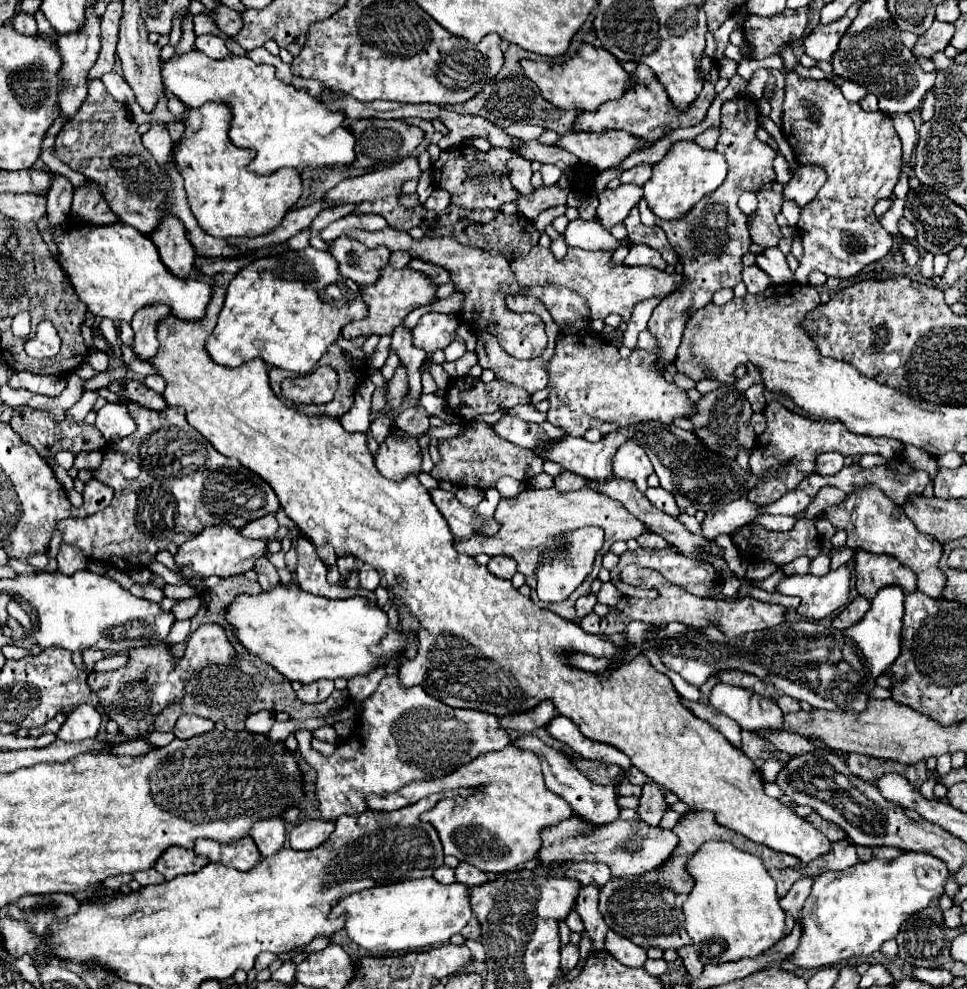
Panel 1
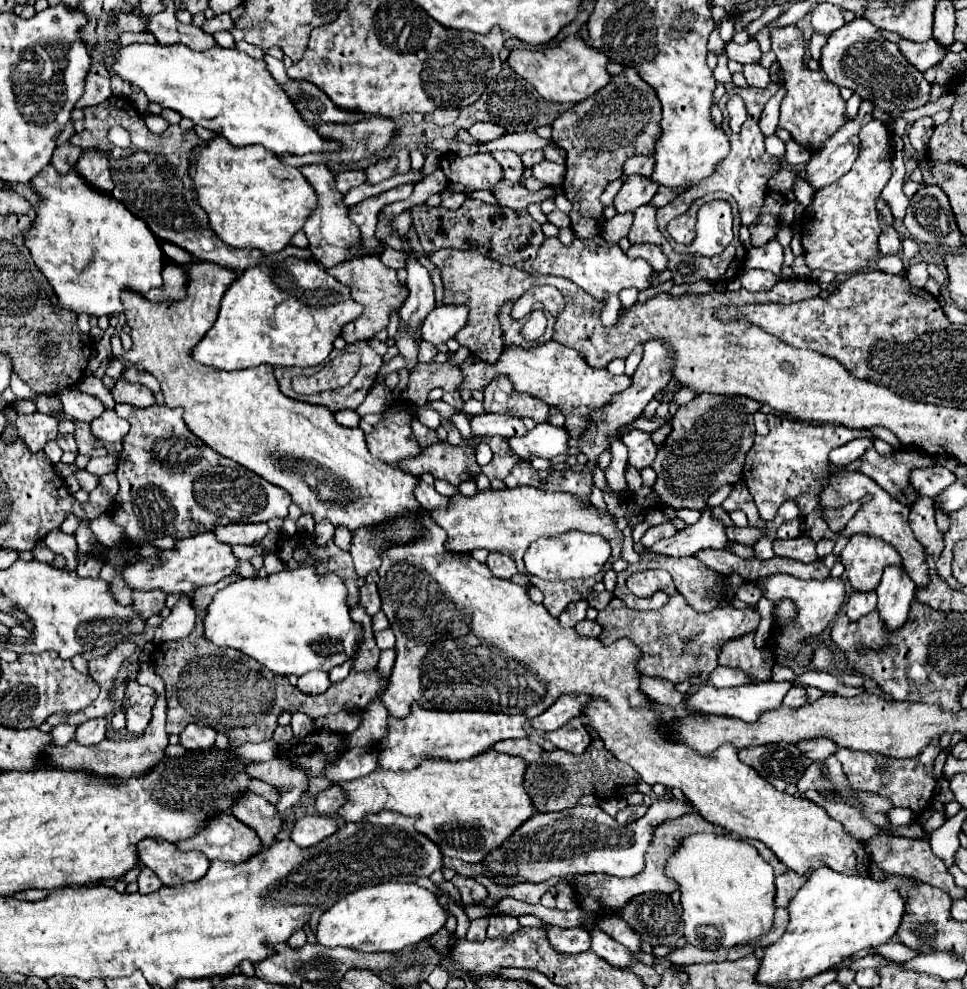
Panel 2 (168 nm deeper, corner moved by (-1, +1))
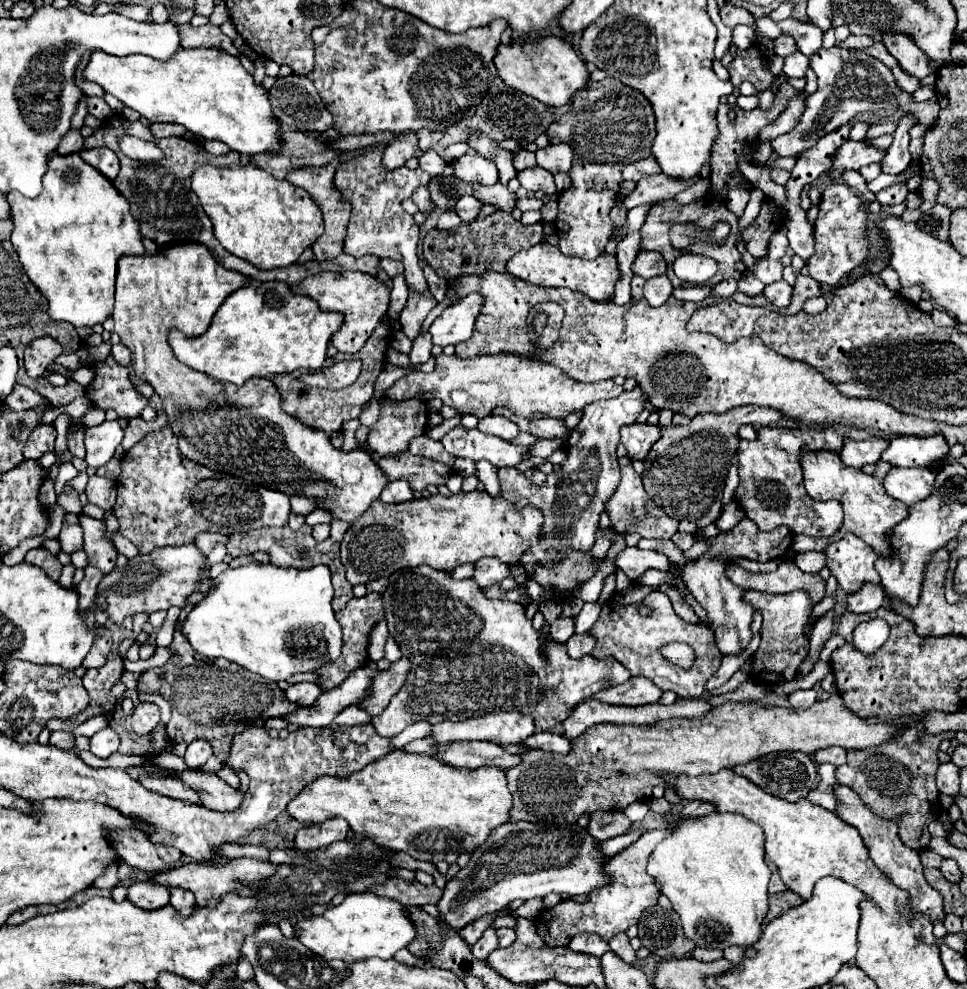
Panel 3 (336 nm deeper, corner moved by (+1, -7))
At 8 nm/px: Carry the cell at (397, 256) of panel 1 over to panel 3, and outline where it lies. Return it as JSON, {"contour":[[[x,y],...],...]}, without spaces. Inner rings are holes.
{"contour":[[[382,258],[382,260],[380,260],[380,268],[382,268],[390,278],[394,278],[394,276],[398,276],[398,274],[404,272],[404,266],[402,266],[398,260],[392,260],[392,258]]]}

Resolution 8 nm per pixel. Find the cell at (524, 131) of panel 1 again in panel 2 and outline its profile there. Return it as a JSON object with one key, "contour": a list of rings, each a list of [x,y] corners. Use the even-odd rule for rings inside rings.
{"contour":[[[490,122],[474,124],[468,132],[470,132],[470,136],[472,136],[476,142],[492,142],[492,140],[500,138],[502,134],[506,134],[506,130],[504,130],[502,126],[496,126],[496,124],[490,124]]]}

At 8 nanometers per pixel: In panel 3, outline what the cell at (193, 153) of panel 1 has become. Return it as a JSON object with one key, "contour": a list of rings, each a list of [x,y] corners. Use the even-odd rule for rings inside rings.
{"contour":[[[246,164],[238,170],[230,168],[216,168],[216,166],[202,166],[192,174],[192,190],[198,194],[200,204],[214,226],[214,236],[218,242],[234,256],[244,258],[252,266],[260,270],[284,268],[294,264],[300,254],[310,248],[316,238],[324,232],[324,222],[318,212],[314,200],[302,188],[288,184],[286,180],[276,180],[272,174],[262,172],[260,168]]]}

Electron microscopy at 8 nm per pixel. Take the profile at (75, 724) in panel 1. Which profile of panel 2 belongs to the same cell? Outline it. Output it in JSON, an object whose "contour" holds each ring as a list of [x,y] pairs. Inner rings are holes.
{"contour":[[[92,718],[76,728],[74,740],[78,740],[78,744],[86,744],[86,746],[98,744],[106,738],[106,732],[108,732],[108,720]]]}

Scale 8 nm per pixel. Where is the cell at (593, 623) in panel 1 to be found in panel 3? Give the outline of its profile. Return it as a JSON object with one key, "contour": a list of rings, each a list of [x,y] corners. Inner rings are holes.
{"contour":[[[574,634],[568,642],[566,642],[566,648],[568,648],[568,656],[570,658],[582,658],[586,654],[592,652],[594,648],[594,638],[588,636],[588,634]]]}

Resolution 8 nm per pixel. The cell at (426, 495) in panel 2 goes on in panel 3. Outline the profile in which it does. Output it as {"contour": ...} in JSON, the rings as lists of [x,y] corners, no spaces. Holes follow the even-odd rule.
{"contour":[[[392,480],[386,484],[386,488],[380,494],[382,502],[388,504],[396,504],[396,502],[404,502],[404,500],[412,500],[412,488],[404,482],[404,480]]]}

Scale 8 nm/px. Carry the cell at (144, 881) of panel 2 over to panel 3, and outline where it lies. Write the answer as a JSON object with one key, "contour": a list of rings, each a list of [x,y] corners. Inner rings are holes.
{"contour":[[[134,882],[128,888],[126,900],[144,910],[156,910],[164,908],[170,902],[170,890],[164,886],[154,886],[150,882]]]}

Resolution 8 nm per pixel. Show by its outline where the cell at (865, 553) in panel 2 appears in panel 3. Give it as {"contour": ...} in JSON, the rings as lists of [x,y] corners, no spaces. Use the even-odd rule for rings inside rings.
{"contour":[[[844,534],[842,540],[832,542],[824,550],[828,558],[828,568],[838,580],[844,592],[858,592],[862,584],[880,584],[880,576],[874,568],[878,554],[854,534]]]}

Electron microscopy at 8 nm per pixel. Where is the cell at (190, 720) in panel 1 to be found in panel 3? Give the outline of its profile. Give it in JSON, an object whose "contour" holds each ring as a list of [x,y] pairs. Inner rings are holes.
{"contour":[[[194,740],[188,750],[186,750],[186,764],[190,768],[196,768],[196,766],[202,766],[206,764],[206,760],[212,756],[212,746],[206,742],[206,740]]]}

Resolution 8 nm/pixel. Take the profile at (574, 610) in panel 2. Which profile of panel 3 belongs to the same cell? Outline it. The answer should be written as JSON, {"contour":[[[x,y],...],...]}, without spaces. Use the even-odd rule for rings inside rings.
{"contour":[[[558,616],[558,618],[550,624],[550,638],[556,640],[558,644],[566,644],[572,634],[574,634],[574,618]]]}

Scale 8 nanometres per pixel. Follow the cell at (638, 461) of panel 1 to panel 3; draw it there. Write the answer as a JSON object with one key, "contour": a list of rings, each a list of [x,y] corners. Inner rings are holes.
{"contour":[[[630,424],[622,428],[622,444],[628,450],[630,458],[644,460],[652,444],[660,438],[660,428],[650,424]]]}

